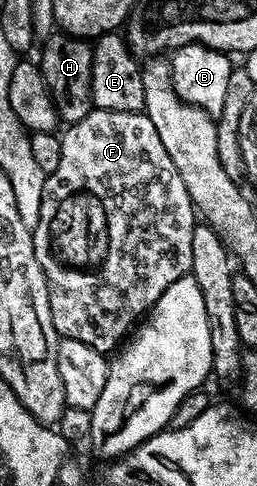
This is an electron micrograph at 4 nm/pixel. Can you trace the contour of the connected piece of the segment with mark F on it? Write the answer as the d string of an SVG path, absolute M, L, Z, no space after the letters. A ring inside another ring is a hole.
M92 109L83 119L69 124L65 130L66 132L61 132L60 135L62 141L60 165L56 165L56 173L46 177L44 193L40 201L40 217L36 226L32 228L34 252L36 253L36 261L40 261L40 269L46 278L50 308L52 309L52 325L58 330L59 336L64 339L84 341L84 345L88 345L92 349L110 353L127 338L131 328L153 308L156 300L164 293L164 289L168 289L168 285L172 285L177 279L190 273L192 233L196 226L196 212L194 203L188 197L184 177L180 177L176 165L172 165L172 157L168 157L168 152L164 149L164 145L156 133L156 125L152 125L152 121L148 121L146 114L137 111Z

